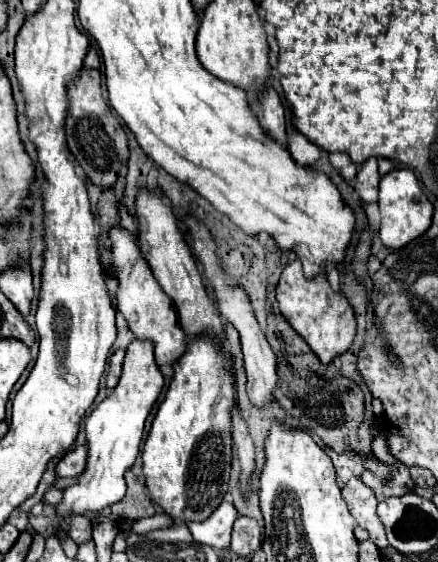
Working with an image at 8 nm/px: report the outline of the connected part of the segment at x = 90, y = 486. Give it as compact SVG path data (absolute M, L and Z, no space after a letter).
M134 339L128 345L124 369L120 375L118 385L114 387L112 395L104 399L88 417L86 417L86 439L88 439L88 465L78 483L64 489L64 499L56 509L56 529L58 537L64 537L64 529L60 521L68 513L82 515L86 511L100 511L112 503L118 503L126 495L126 481L124 473L134 465L142 437L144 437L144 423L152 405L156 403L160 391L164 387L164 377L154 361L154 345L152 341Z

